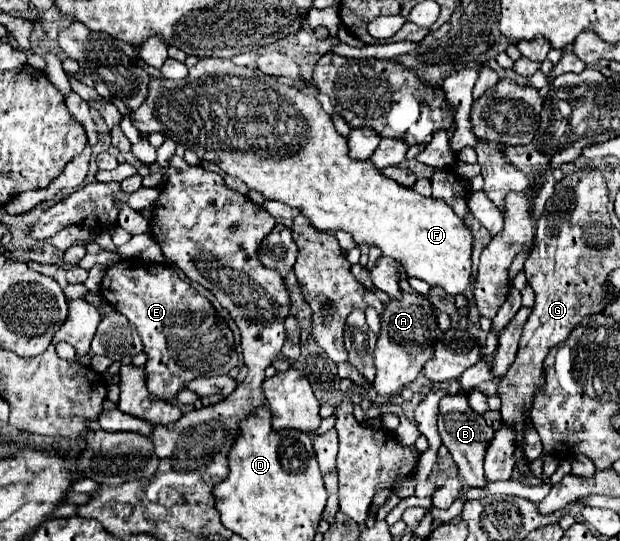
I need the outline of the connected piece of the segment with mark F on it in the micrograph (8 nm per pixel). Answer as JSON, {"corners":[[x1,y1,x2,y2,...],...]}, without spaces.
{"corners":[[202,58,196,66,188,68,188,76,182,78,182,80,160,80,156,76,150,76,150,82,148,82,148,96,146,100,142,102,142,108,134,110,130,114,132,118,132,124,140,130,140,132,146,132,146,134,152,134,152,132,160,132,164,134,164,138,172,138,174,142,182,144,186,150,194,150,200,158,208,160,208,162,216,162,228,176,232,178,240,178,250,190,256,190,260,194,264,194,266,200,278,200,278,202,284,202,292,208,302,208,304,216,310,220,310,224,318,230,344,230,344,232,350,232,356,246,360,244,366,244,366,246,378,246,382,250,384,256,390,256,394,260,398,260,406,274,408,276,414,276,414,278,420,278,424,282,428,282,430,286,440,286,444,288,446,294,450,296,456,296,456,294,462,294,466,292,466,288,470,286,470,278,472,278,472,244,474,244,474,236,472,236,472,230,466,226,466,222,462,218,458,218,454,214,454,210,444,202,444,200,438,200,438,198,426,198,418,192,414,192,412,188,406,188,406,186,400,186,396,184,394,180,386,178,370,160,354,160,348,156,348,140,338,134,332,126,332,118,330,114,326,114,320,106,320,102,314,98,314,96,302,96,296,92,296,96,292,96,292,90,286,90,288,86,282,86,276,82,274,78,274,86,270,82,270,78,266,74,260,72,260,78,258,78,258,70,254,68,244,68,244,66,236,66,232,60,220,60,220,58]]}

